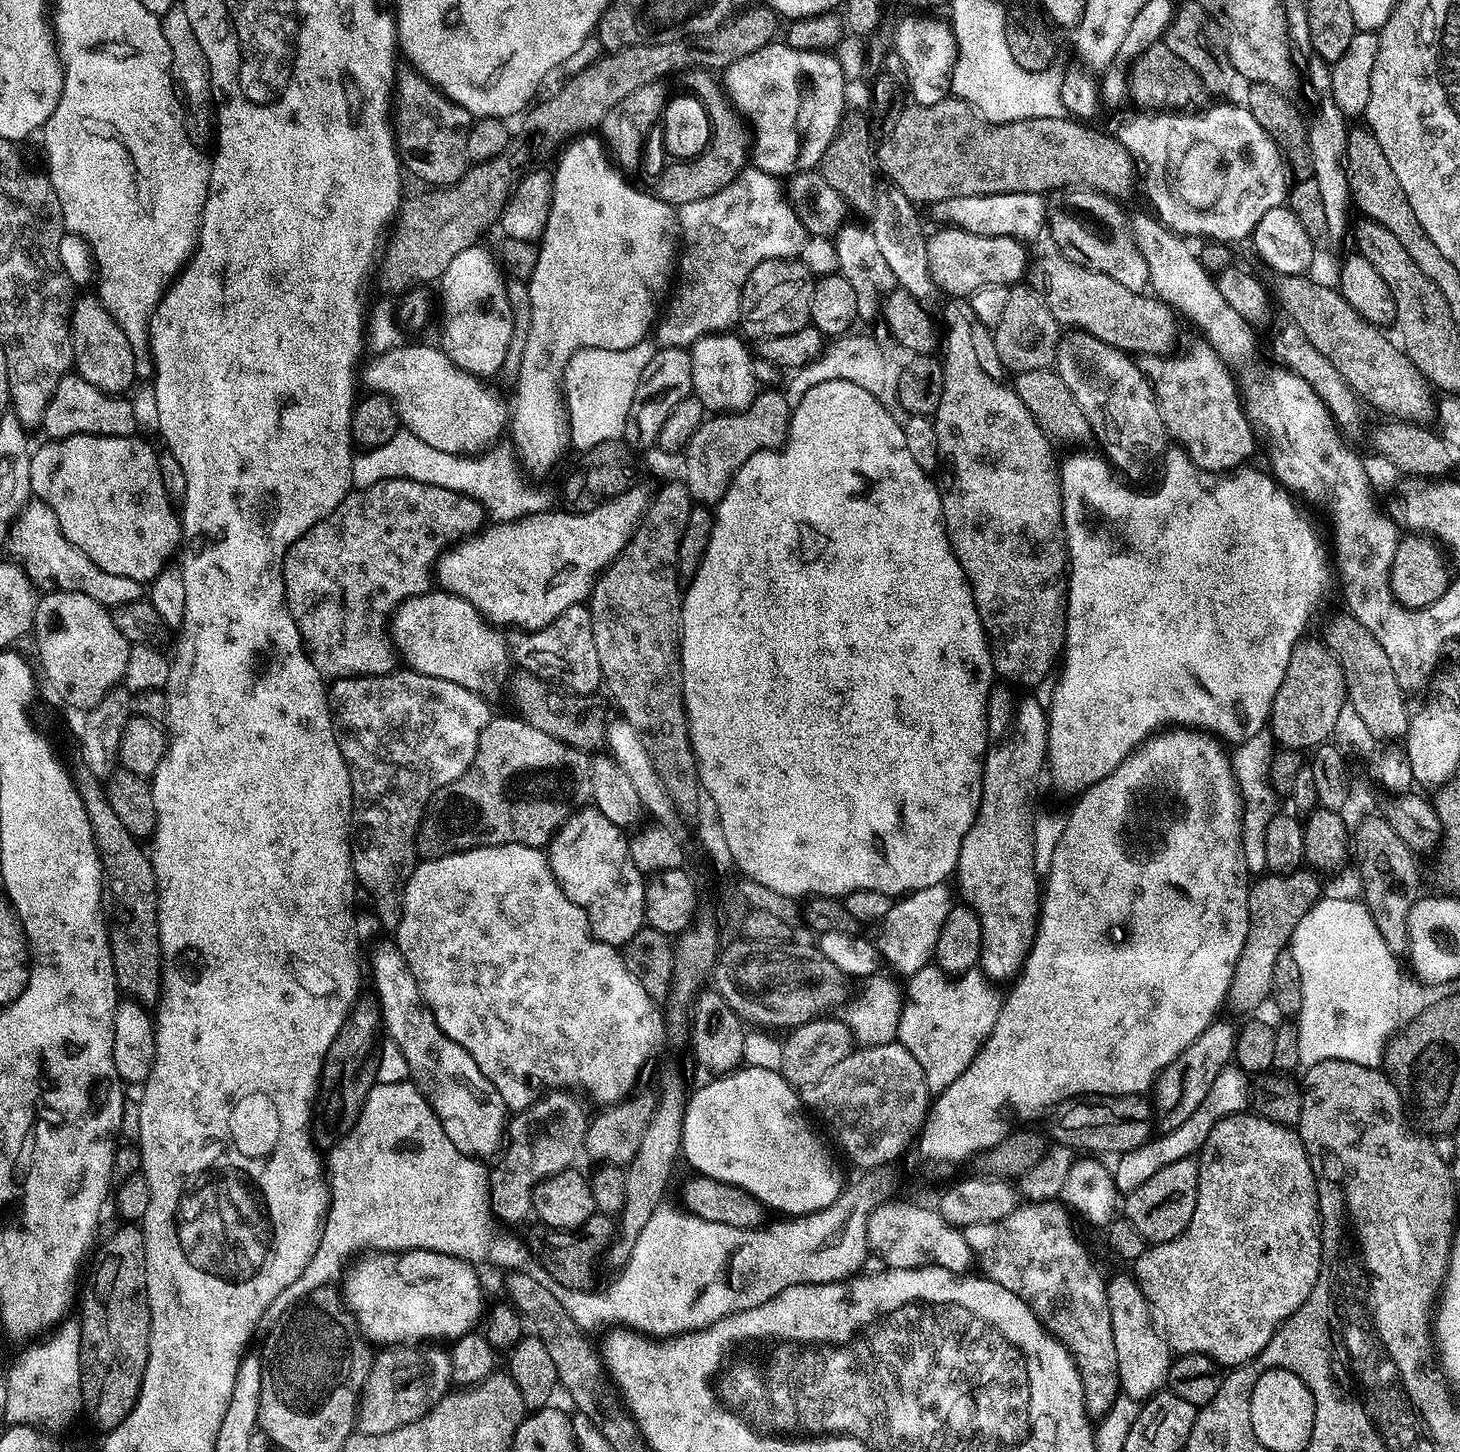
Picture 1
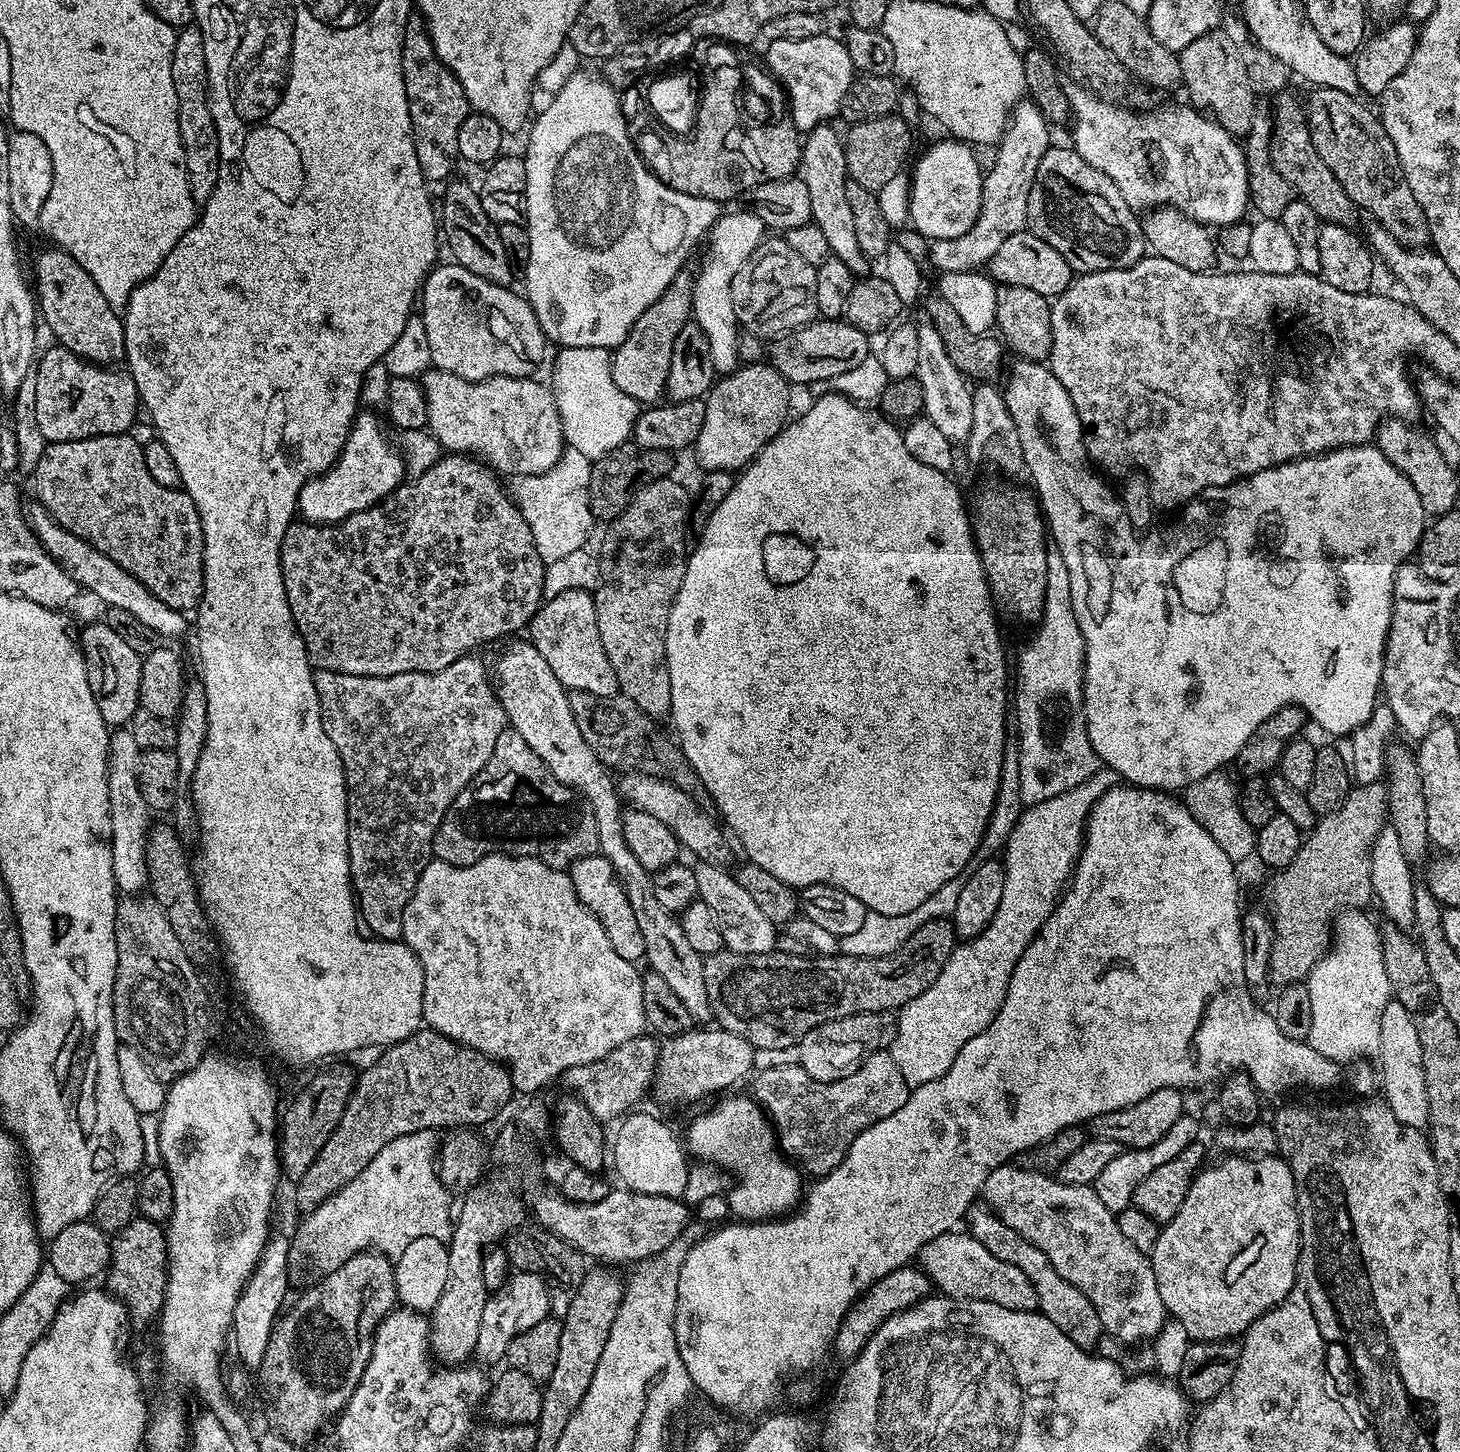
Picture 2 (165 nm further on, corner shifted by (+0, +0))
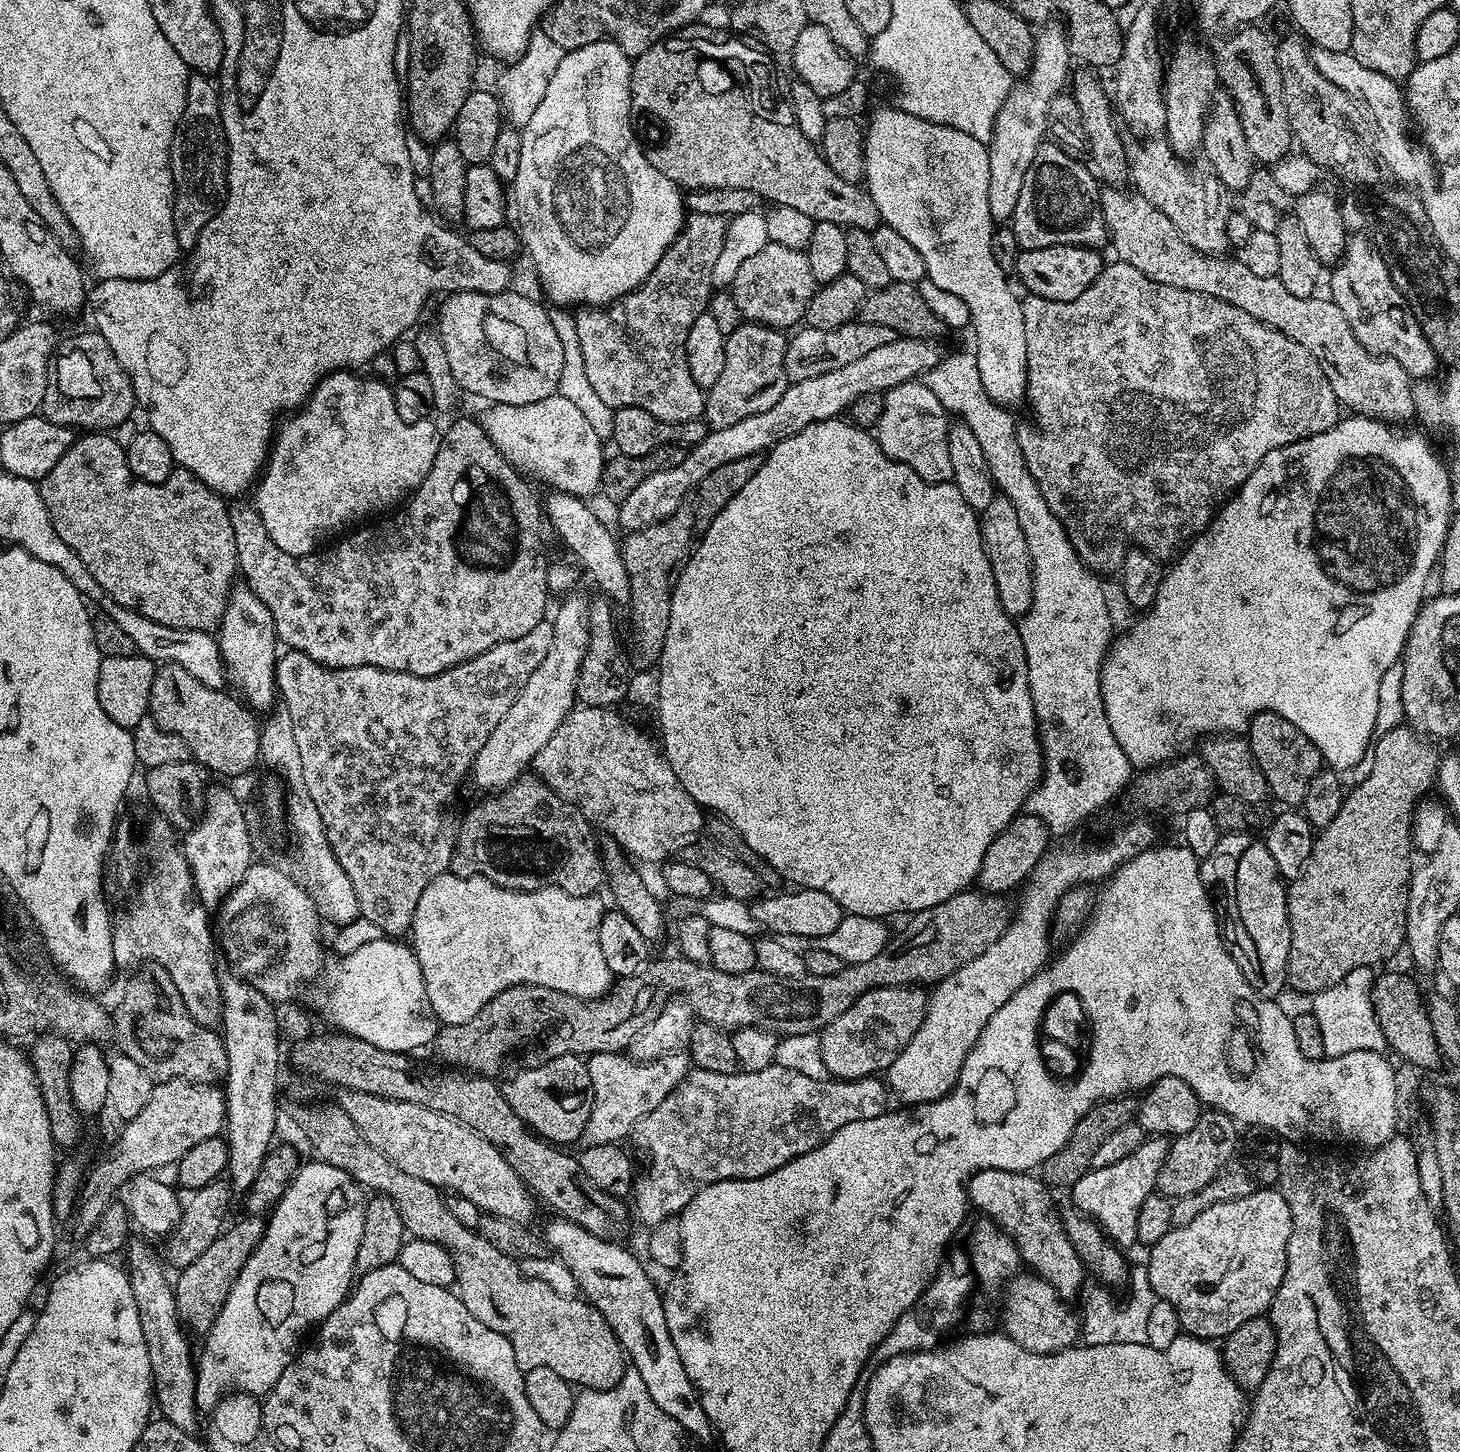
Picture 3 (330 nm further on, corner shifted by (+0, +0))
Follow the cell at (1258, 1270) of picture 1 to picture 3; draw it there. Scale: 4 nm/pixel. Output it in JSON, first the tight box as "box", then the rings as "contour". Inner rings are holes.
{"box":[1146,1186,1292,1342],"contour":[[[1260,1186],[1257,1187],[1255,1192],[1246,1194],[1245,1197],[1234,1198],[1233,1201],[1218,1201],[1217,1204],[1200,1210],[1196,1216],[1177,1223],[1168,1231],[1166,1238],[1158,1238],[1158,1242],[1147,1249],[1148,1260],[1146,1260],[1146,1267],[1149,1272],[1150,1286],[1153,1287],[1159,1299],[1165,1300],[1171,1306],[1174,1306],[1174,1310],[1177,1311],[1178,1318],[1180,1319],[1181,1329],[1187,1335],[1196,1336],[1200,1340],[1209,1342],[1219,1341],[1234,1330],[1238,1330],[1238,1326],[1242,1326],[1242,1322],[1250,1322],[1250,1318],[1263,1316],[1271,1309],[1272,1300],[1276,1296],[1276,1291],[1282,1282],[1284,1271],[1286,1270],[1286,1254],[1288,1253],[1291,1233],[1292,1215],[1290,1214],[1290,1206],[1286,1202],[1284,1195],[1275,1187],[1264,1188],[1264,1186]]]}

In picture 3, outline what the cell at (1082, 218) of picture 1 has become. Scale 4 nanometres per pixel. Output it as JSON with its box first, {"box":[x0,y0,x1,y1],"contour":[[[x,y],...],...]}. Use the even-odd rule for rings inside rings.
{"box":[1010,142,1110,249],"contour":[[[1055,142],[1041,144],[1026,174],[1022,194],[1018,194],[1018,206],[1010,221],[1019,247],[1045,248],[1055,244],[1077,244],[1083,248],[1103,249],[1103,244],[1105,247],[1110,237],[1100,209],[1101,191],[1093,169],[1083,159],[1063,152]]]}

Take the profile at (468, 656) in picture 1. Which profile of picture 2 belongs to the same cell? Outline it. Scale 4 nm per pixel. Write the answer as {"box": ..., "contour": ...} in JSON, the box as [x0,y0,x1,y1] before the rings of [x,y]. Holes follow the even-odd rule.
{"box":[498,642,713,1021],"contour":[[[531,642],[523,643],[509,650],[508,685],[504,689],[501,687],[498,692],[507,723],[515,728],[519,736],[526,738],[526,746],[530,746],[530,750],[534,750],[534,754],[546,762],[550,774],[554,774],[554,778],[558,778],[567,788],[575,788],[591,808],[598,826],[599,855],[612,863],[624,884],[626,898],[630,898],[630,906],[634,906],[634,918],[638,918],[638,927],[642,929],[642,938],[646,942],[644,955],[647,967],[662,974],[670,990],[674,990],[674,994],[678,994],[679,1000],[686,1005],[686,1010],[690,1010],[693,1021],[711,1021],[713,1015],[710,994],[706,994],[704,957],[696,953],[690,942],[686,942],[679,919],[658,902],[652,876],[644,869],[642,862],[634,858],[630,846],[626,846],[626,838],[622,834],[622,797],[617,781],[608,777],[611,776],[609,769],[590,750],[590,746],[586,746],[582,730],[578,730],[570,710],[569,689],[554,678],[554,670],[550,670],[546,658],[538,654],[536,647]]]}

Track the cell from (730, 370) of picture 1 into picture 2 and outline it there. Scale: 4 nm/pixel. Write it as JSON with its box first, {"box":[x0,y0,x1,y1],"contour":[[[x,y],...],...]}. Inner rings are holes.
{"box":[691,210,766,373],"contour":[[[750,210],[725,211],[712,225],[710,239],[707,241],[708,253],[704,256],[704,269],[701,270],[700,276],[698,272],[692,286],[691,319],[702,330],[702,334],[706,334],[713,373],[734,372],[741,363],[738,344],[742,329],[734,314],[732,279],[734,274],[738,274],[738,270],[742,270],[745,262],[756,253],[765,239],[764,234],[766,236],[766,227],[762,219]]]}

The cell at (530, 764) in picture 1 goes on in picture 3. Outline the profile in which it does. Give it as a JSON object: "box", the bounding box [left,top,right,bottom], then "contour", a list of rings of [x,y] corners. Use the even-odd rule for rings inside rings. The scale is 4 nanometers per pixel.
{"box":[451,778,606,896],"contour":[[[519,778],[511,785],[509,785],[507,788],[497,791],[495,794],[489,795],[487,798],[489,800],[484,800],[481,802],[481,804],[476,804],[473,806],[472,809],[469,810],[468,813],[464,816],[464,821],[459,821],[458,827],[456,828],[456,845],[454,846],[454,850],[452,851],[452,866],[451,871],[456,876],[484,876],[489,880],[490,882],[494,882],[498,886],[502,886],[503,888],[513,888],[514,890],[518,890],[519,892],[529,892],[530,890],[538,890],[539,888],[557,888],[558,890],[566,890],[566,894],[570,894],[571,896],[594,896],[597,895],[601,890],[600,887],[603,889],[606,884],[606,873],[604,870],[604,860],[602,857],[601,849],[598,847],[598,840],[596,844],[596,836],[597,833],[594,831],[593,825],[590,824],[583,816],[583,814],[575,807],[573,804],[569,804],[567,801],[563,800],[563,798],[559,797],[558,794],[554,792],[554,790],[550,789],[543,783],[543,781],[539,778],[531,778],[532,780],[526,780],[527,778]]]}

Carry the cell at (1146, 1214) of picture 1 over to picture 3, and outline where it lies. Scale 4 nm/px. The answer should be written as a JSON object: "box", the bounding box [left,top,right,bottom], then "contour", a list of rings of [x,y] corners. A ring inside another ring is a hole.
{"box":[1156,1111,1238,1198],"contour":[[[1201,1111],[1198,1122],[1194,1122],[1194,1127],[1169,1143],[1166,1162],[1162,1162],[1162,1170],[1156,1179],[1156,1187],[1160,1195],[1181,1198],[1193,1195],[1207,1186],[1228,1164],[1227,1160],[1235,1154],[1236,1131],[1238,1131],[1236,1121],[1224,1112]]]}

